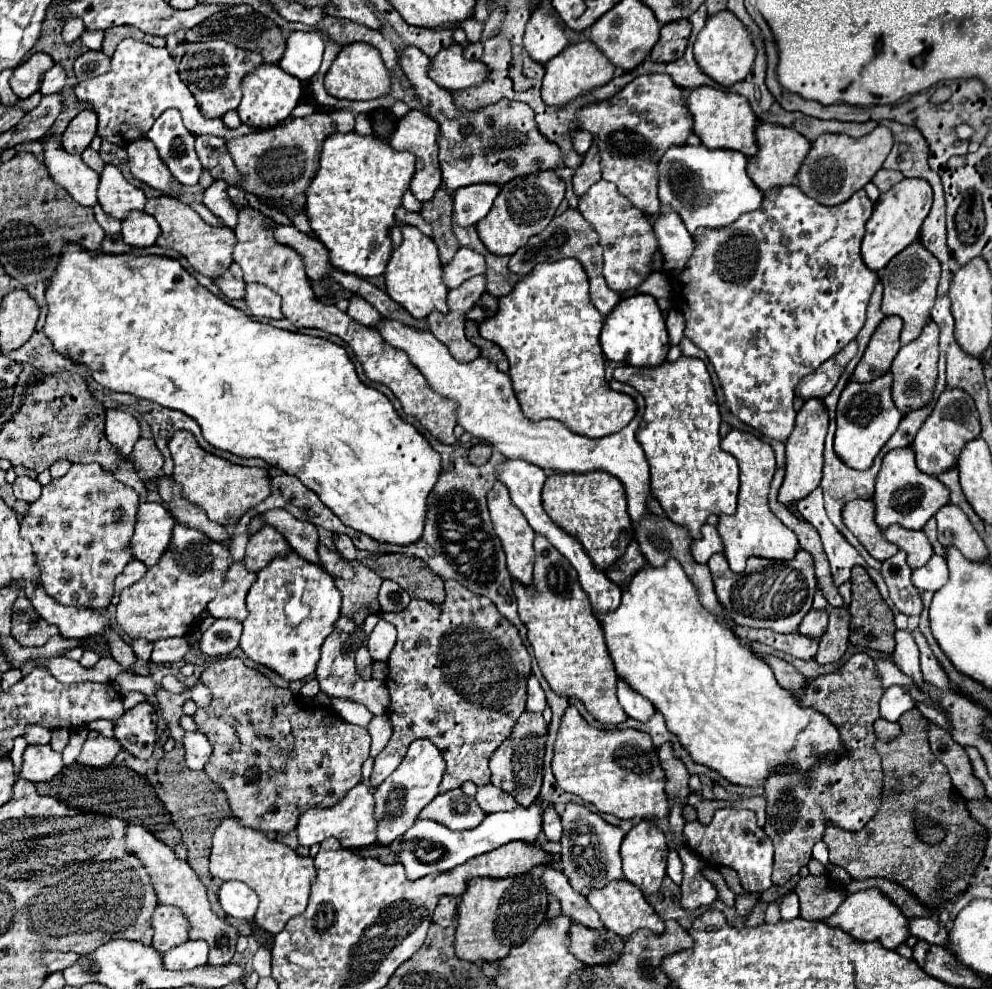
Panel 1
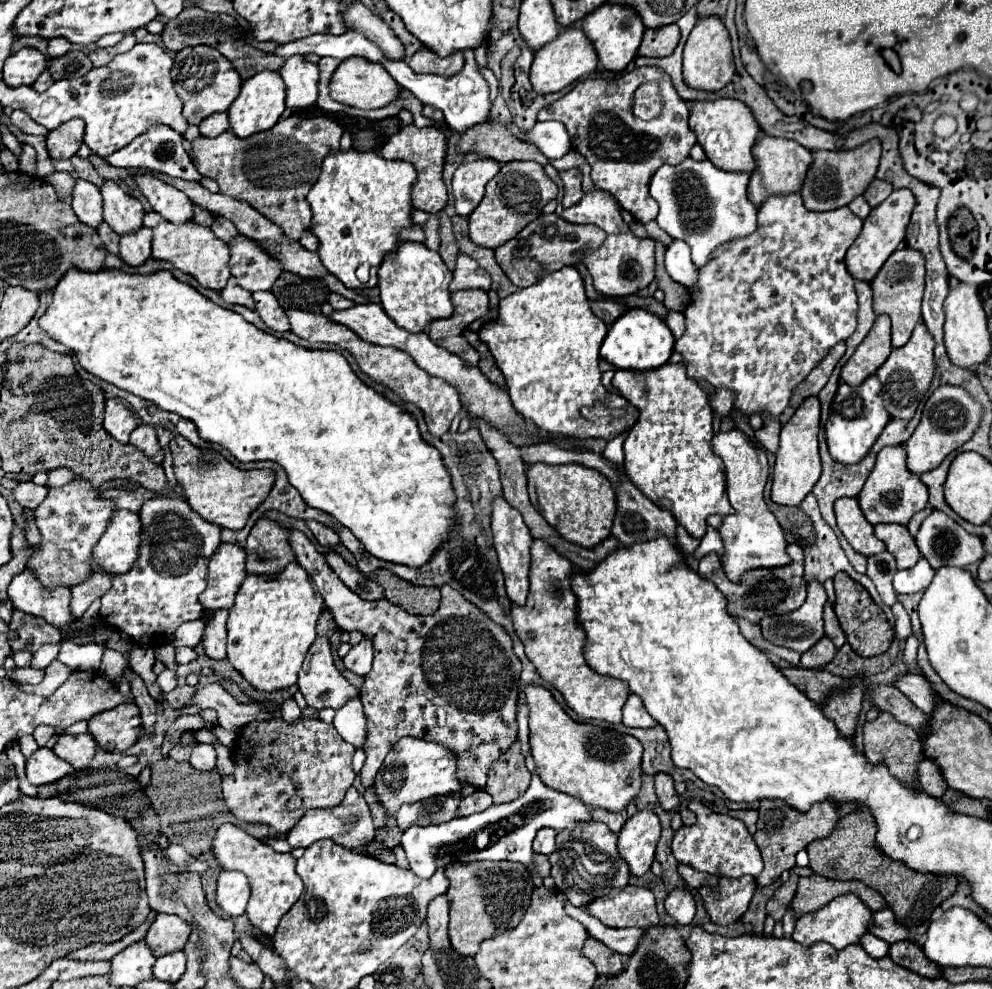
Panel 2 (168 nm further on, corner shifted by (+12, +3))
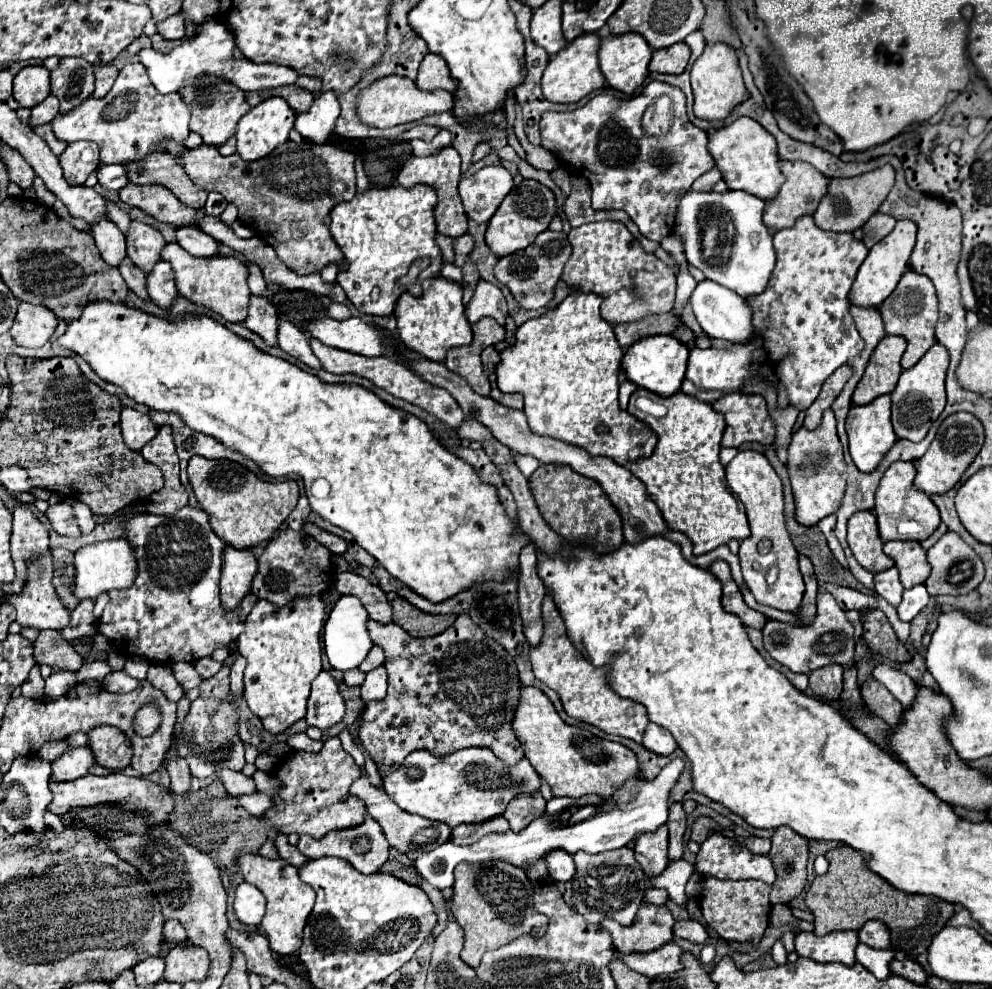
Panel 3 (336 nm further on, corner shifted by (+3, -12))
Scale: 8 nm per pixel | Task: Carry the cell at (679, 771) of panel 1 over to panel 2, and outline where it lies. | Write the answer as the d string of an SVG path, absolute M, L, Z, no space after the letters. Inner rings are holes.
M666 773L656 775L656 795L664 811L672 811L678 805L678 795L674 791L674 781Z

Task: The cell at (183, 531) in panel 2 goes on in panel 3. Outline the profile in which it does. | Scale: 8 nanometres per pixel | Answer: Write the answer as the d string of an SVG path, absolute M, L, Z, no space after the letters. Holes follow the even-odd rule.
M185 506L171 516L137 514L125 522L125 528L125 536L129 536L139 564L137 578L131 588L109 592L111 602L97 624L99 632L115 644L119 654L143 656L153 664L175 664L181 660L195 662L203 656L209 656L215 648L237 640L237 636L243 632L239 610L227 614L219 602L221 556L227 544L209 528L205 512L201 508Z

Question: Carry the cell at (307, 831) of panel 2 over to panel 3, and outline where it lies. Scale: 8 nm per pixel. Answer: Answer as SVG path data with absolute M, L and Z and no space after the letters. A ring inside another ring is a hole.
M365 816L365 820L353 828L343 828L343 830L333 830L327 832L323 838L315 840L311 836L301 836L297 842L297 850L315 860L315 858L325 858L325 856L337 856L347 860L353 868L357 868L363 874L373 874L377 872L385 862L387 862L387 852L389 852L389 844L385 840L385 834L381 832L381 826L371 818Z

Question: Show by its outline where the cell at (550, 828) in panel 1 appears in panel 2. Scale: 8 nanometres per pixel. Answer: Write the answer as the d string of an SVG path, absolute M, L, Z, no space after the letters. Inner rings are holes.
M540 829L534 839L534 851L542 855L550 855L556 849L556 831L554 829Z

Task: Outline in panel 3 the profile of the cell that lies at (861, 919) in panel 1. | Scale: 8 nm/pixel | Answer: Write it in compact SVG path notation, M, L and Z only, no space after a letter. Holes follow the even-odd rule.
M855 930L829 932L821 938L813 932L797 932L795 952L815 962L843 962L847 966L853 966L857 944L859 936Z

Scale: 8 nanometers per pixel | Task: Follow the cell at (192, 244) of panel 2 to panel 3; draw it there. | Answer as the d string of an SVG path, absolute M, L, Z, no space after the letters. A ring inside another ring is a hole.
M177 242L165 244L161 252L163 260L169 260L175 272L175 284L179 294L191 302L209 306L213 312L221 314L227 322L243 322L247 316L247 300L251 296L247 288L247 268L235 256L211 256L197 258L185 252Z

